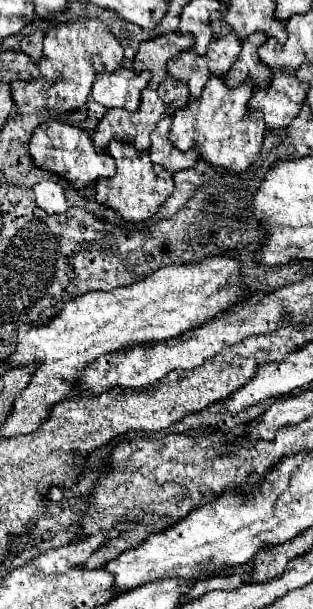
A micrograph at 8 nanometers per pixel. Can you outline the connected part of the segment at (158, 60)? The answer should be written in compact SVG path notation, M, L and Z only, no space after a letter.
M176 31L172 35L158 35L150 41L142 41L142 45L134 57L134 69L136 71L150 71L152 79L148 85L152 89L156 89L166 75L166 63L176 53L190 49L192 43L194 43L192 35L180 35Z

